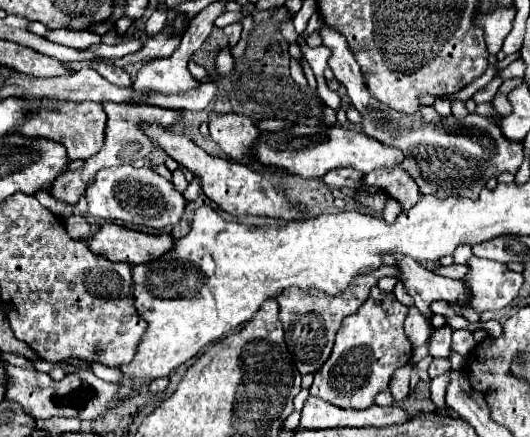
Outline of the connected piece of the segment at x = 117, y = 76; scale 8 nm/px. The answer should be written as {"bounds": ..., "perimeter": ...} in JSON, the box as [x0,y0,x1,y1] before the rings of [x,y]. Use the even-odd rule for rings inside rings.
{"bounds":[94,63,132,87],"perimeter":[[[98,63],[94,69],[96,69],[106,81],[110,81],[110,83],[114,83],[114,85],[120,85],[120,87],[124,87],[124,85],[132,85],[128,73],[126,73],[124,69],[120,69],[120,67],[106,65],[106,63]]]}

